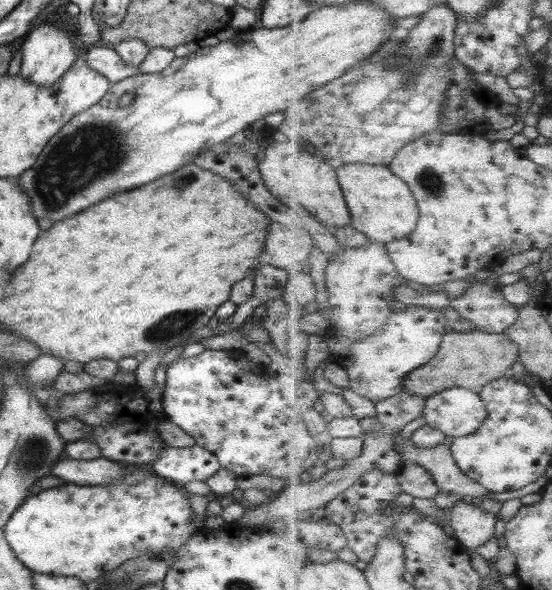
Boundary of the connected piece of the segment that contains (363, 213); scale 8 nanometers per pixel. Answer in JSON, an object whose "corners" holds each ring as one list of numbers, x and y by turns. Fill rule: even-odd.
{"corners":[[342,163,338,169,340,185,351,211,351,226,366,234,373,241,388,244,408,239,417,229,420,208,411,187,389,166,371,163]]}

